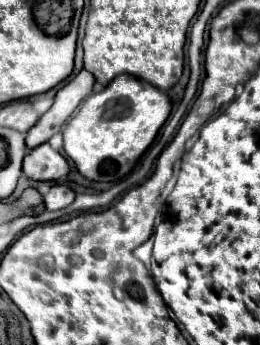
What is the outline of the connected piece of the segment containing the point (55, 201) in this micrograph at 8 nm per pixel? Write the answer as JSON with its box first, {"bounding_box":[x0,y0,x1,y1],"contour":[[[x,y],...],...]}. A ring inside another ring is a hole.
{"bounding_box":[44,185,76,211],"contour":[[[52,185],[50,191],[44,195],[44,203],[46,203],[48,211],[58,211],[58,209],[68,207],[74,201],[74,197],[76,197],[76,193],[70,187]]]}

